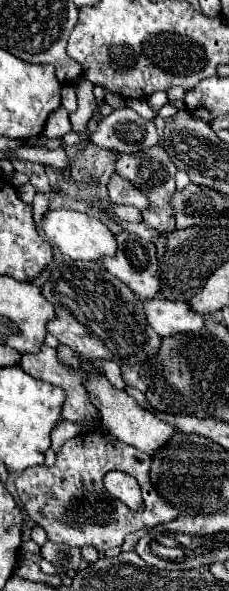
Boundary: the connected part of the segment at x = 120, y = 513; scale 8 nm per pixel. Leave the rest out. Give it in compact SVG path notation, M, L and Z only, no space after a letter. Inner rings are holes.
M96 428L92 432L82 432L76 438L64 442L60 452L56 454L54 466L32 466L16 476L16 490L20 496L20 504L26 514L44 528L50 542L68 544L68 546L94 546L98 552L106 552L110 548L122 546L124 538L130 532L140 528L154 528L162 522L170 522L180 514L196 514L196 506L174 506L166 498L162 498L150 480L150 456L140 450L118 442L110 432ZM120 470L136 478L144 506L140 510L132 510L122 504L118 498L110 496L104 488L104 474Z

